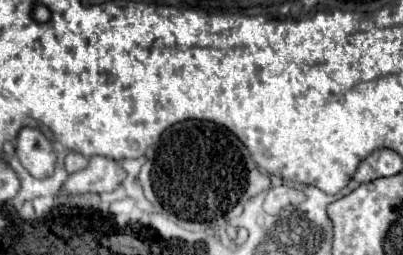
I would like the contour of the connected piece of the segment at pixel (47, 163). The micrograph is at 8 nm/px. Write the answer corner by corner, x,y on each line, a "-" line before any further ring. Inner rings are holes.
22,128
16,136
16,156
34,178
48,178
54,172
56,154
50,140
36,128

